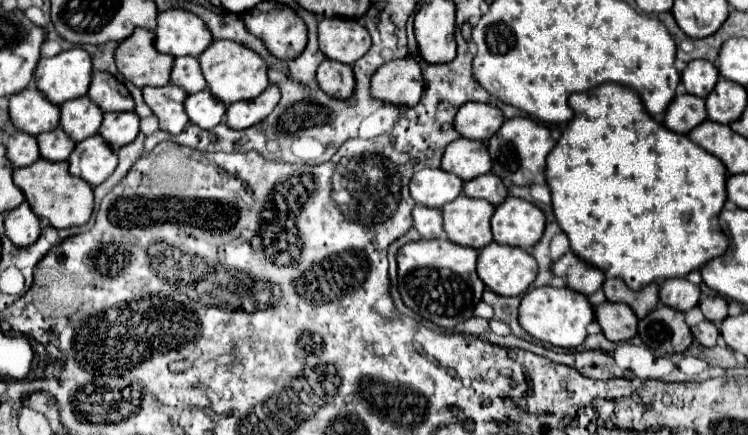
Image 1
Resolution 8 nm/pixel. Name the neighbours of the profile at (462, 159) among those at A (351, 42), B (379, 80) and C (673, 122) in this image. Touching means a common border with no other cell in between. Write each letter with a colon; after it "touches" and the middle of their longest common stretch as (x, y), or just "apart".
A: apart
B: apart
C: apart

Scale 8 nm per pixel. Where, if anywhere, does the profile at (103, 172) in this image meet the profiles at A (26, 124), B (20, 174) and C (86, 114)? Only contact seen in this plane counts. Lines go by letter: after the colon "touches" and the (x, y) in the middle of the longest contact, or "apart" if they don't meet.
A: apart
B: touches (77, 176)
C: touches (87, 138)

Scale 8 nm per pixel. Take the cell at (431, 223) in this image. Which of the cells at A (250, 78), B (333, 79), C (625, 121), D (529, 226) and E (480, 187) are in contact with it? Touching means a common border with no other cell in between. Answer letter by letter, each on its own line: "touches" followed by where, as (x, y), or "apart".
A: apart
B: apart
C: apart
D: apart
E: apart

